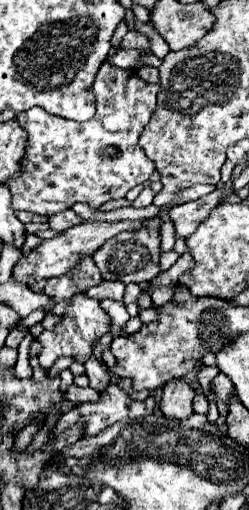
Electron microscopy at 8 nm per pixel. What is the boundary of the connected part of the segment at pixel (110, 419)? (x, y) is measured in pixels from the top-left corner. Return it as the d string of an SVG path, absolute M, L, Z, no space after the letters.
M110 384L106 392L102 392L100 400L94 404L82 404L72 408L70 412L66 412L60 420L60 424L56 426L58 430L72 426L78 416L86 418L86 436L94 436L98 432L102 432L104 428L112 426L118 420L134 420L134 418L142 418L148 416L156 410L156 400L150 396L144 402L134 402L130 400L124 390L116 384Z

